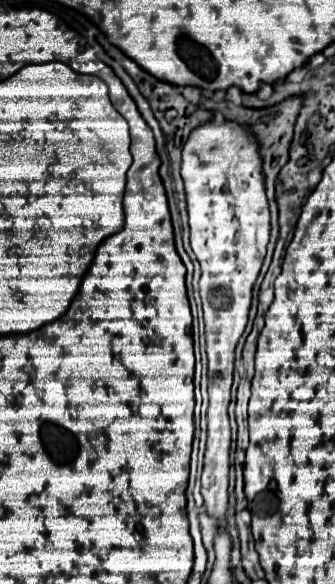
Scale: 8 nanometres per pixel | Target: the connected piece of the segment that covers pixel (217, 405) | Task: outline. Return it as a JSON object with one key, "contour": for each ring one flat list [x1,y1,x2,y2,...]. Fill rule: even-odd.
{"contour":[[208,122,200,128,196,128,188,142,184,144,182,150,182,180,184,180,184,190,186,190,186,202,188,202,188,222,190,222,190,244,192,250,200,262,200,296,202,296,202,308,204,308,204,324,206,324,206,352,208,352,208,396,210,396,210,406,208,406,208,438,206,438,206,454,204,454,204,470,202,470,202,496,204,496,204,506,208,514,220,522,224,522,224,514,228,508,228,470,230,470,230,422,228,422,228,404,230,404,230,386,232,386,232,370,234,370,234,348,238,344,238,338,242,336,246,322,248,322,248,312,250,312,250,302,252,302,252,288,258,278,260,266,266,256,266,244,270,238,270,212,268,212,268,200,264,194,264,174,260,174,260,158,256,158,256,146,252,146,252,138,248,138,248,132,236,124,236,122]]}

